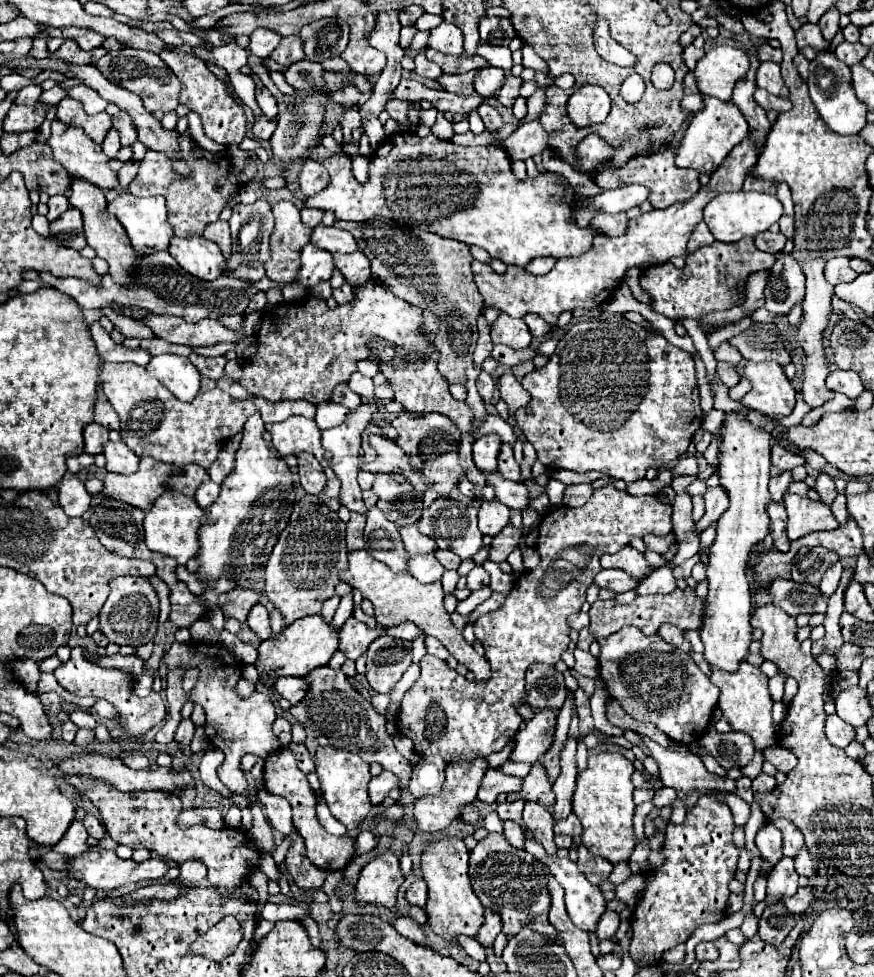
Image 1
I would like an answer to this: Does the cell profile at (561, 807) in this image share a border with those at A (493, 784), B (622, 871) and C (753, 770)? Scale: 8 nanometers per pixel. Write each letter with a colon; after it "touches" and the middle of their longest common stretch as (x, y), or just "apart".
A: apart
B: apart
C: apart

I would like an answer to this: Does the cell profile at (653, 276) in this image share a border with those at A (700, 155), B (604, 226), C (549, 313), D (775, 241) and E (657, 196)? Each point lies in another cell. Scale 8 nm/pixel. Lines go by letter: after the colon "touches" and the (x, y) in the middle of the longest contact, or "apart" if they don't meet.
A: apart
B: apart
C: touches (654, 263)
D: touches (761, 250)
E: apart

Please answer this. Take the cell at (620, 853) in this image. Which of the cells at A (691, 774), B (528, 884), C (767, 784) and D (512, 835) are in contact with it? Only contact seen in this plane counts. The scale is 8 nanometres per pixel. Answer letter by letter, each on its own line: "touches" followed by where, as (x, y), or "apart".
A: apart
B: apart
C: apart
D: apart

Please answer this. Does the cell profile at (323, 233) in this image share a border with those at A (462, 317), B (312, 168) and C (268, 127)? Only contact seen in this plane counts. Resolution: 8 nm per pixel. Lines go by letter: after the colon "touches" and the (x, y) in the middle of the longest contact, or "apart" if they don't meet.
A: touches (351, 233)
B: apart
C: apart

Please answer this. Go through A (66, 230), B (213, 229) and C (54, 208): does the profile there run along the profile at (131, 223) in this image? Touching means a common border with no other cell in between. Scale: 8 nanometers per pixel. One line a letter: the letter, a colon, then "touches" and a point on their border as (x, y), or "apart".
A: apart
B: apart
C: apart

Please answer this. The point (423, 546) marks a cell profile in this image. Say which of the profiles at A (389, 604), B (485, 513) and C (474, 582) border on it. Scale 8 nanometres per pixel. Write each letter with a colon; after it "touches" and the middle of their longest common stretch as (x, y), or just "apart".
A: apart
B: apart
C: apart

